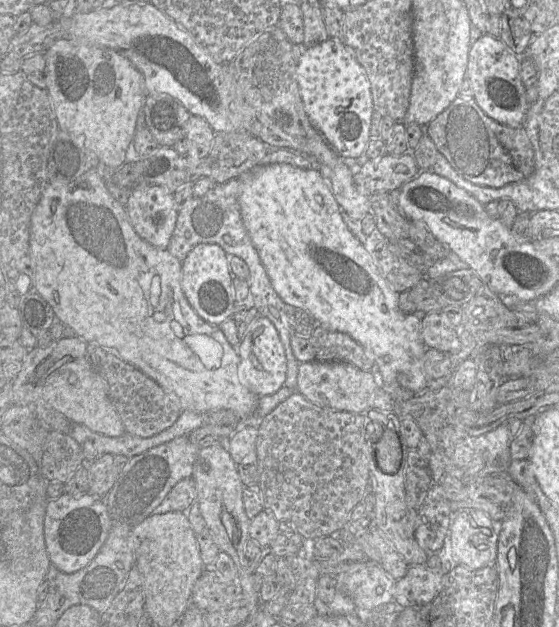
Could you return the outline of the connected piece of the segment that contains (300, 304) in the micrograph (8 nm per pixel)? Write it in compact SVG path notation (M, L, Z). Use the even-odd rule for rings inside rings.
M290 164L260 165L250 170L242 178L240 207L245 226L254 246L259 252L272 285L286 304L309 312L314 316L320 326L328 330L348 334L357 341L364 348L367 355L374 361L375 367L380 372L382 387L400 386L414 393L422 392L427 389L429 380L424 373L424 354L427 347L422 340L422 316L414 313L406 314L400 310L398 304L400 293L392 288L390 283L383 276L381 270L375 264L371 253L367 251L364 244L355 237L343 221L341 208L331 191L329 183L324 179L319 168L308 170Z

